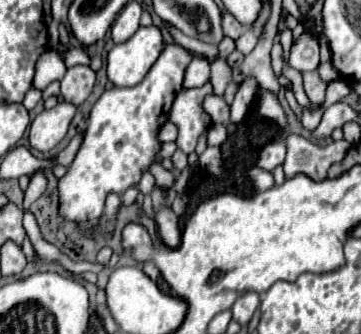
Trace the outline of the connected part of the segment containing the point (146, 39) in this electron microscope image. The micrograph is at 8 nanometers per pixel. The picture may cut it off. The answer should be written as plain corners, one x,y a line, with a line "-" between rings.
139,27
125,43
117,43
107,55
107,79
115,87
137,85
163,49
163,37
157,27

